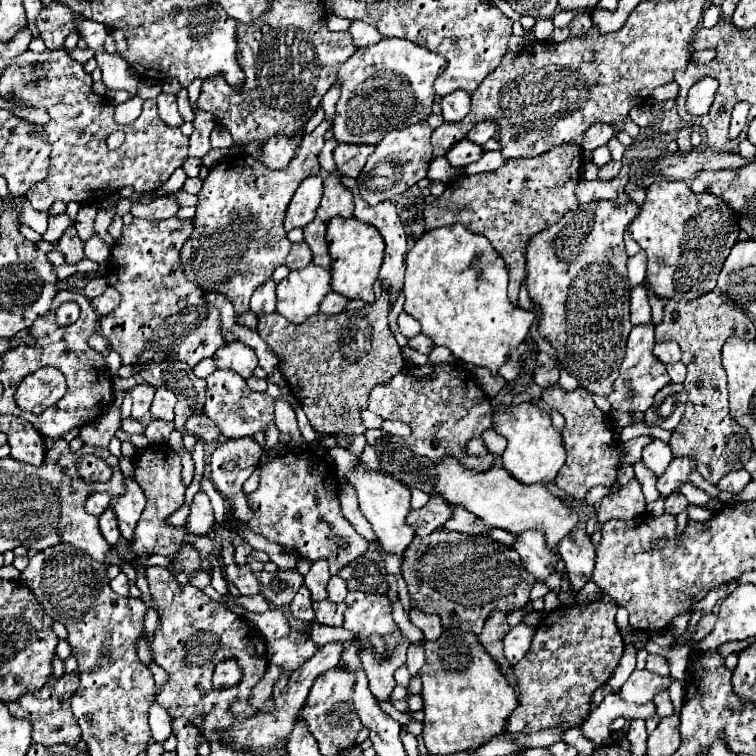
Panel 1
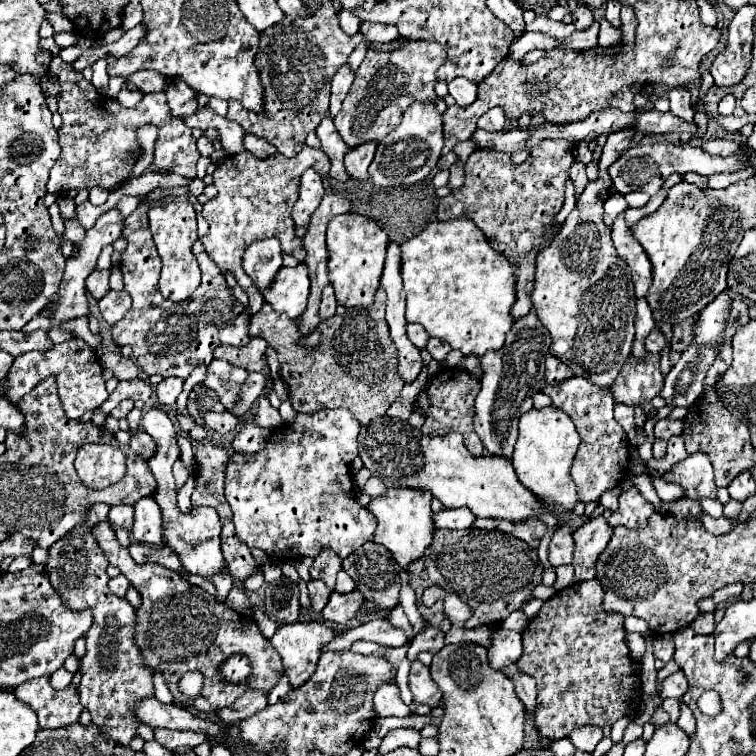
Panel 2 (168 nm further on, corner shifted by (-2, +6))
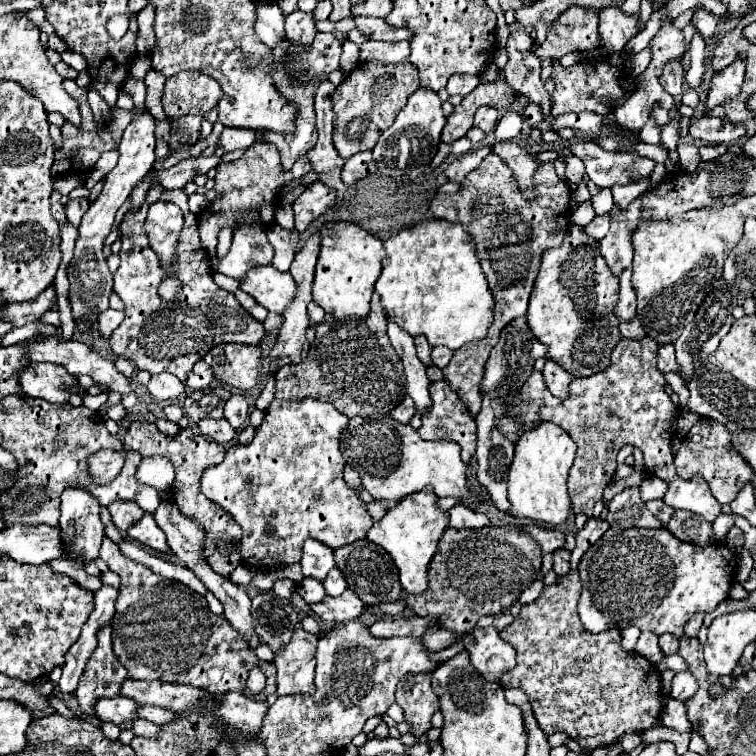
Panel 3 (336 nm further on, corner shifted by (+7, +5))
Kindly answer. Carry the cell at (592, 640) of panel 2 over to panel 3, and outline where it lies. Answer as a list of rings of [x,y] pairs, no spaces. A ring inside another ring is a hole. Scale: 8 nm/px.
[[[570,570],[558,584],[546,586],[534,602],[522,606],[510,628],[500,632],[500,636],[510,642],[518,654],[516,666],[500,678],[500,684],[510,684],[512,688],[522,688],[526,692],[538,726],[546,736],[562,730],[580,746],[594,750],[616,742],[626,732],[642,732],[658,724],[664,698],[660,694],[660,672],[644,656],[622,650],[618,628],[608,628],[600,634],[592,634],[582,628],[576,612],[580,592],[580,576],[576,570]]]

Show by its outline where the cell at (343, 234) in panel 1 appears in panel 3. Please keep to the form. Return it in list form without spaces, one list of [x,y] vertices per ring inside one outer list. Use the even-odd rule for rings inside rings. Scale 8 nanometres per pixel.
[[[328,222],[320,230],[320,256],[316,264],[316,278],[312,296],[318,306],[322,306],[328,314],[342,318],[362,318],[370,312],[370,296],[374,292],[374,284],[382,270],[384,246],[382,240],[370,236],[364,228],[350,222]]]

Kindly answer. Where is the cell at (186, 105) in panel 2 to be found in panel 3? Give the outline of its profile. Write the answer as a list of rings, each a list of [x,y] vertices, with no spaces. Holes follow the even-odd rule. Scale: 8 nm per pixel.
[[[178,72],[166,80],[162,106],[166,116],[180,118],[182,114],[208,114],[216,106],[222,90],[216,80],[200,72]]]

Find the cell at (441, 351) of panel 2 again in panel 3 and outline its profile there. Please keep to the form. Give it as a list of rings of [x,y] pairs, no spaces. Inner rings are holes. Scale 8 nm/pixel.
[[[436,346],[432,348],[432,364],[438,366],[438,368],[444,368],[452,358],[452,350],[448,348],[442,348],[442,346]]]

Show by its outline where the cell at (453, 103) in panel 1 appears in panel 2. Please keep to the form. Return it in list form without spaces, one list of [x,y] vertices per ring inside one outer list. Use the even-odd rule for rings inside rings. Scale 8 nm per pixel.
[[[457,77],[449,83],[449,95],[457,101],[457,105],[465,107],[477,99],[477,85],[465,77]]]

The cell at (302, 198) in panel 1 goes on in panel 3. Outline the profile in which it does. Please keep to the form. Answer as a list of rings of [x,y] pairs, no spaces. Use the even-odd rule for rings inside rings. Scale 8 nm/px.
[[[318,180],[312,182],[292,204],[296,230],[304,232],[314,218],[318,218],[322,212],[326,212],[334,204],[334,198],[336,198],[334,190],[326,188]]]

